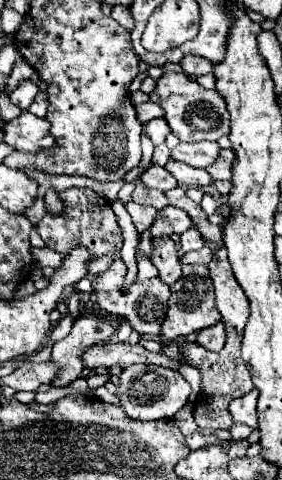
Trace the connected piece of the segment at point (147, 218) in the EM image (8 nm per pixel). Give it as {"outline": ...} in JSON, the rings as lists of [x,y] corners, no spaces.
{"outline":[[[133,201],[127,203],[125,207],[127,207],[127,211],[129,211],[129,215],[131,215],[131,219],[133,219],[133,223],[135,223],[135,227],[137,227],[139,233],[143,233],[145,229],[149,229],[151,223],[153,223],[153,219],[155,219],[155,215],[157,215],[157,209],[155,207],[137,205]]]}

